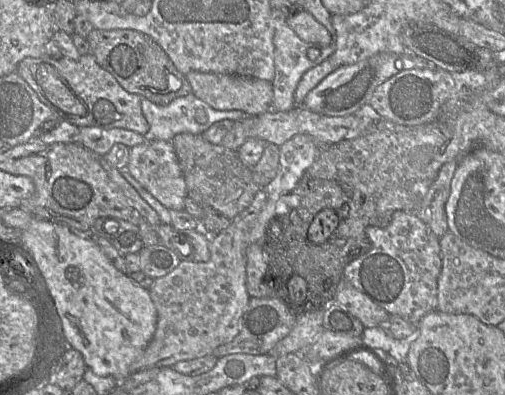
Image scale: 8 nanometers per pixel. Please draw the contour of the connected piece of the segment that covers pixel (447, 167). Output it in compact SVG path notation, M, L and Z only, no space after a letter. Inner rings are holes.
M460 160L445 163L430 186L416 213L438 238L449 231L446 203L451 192L451 183Z

